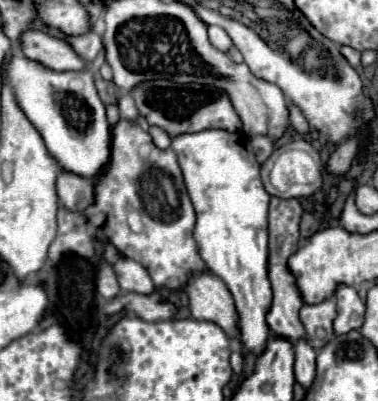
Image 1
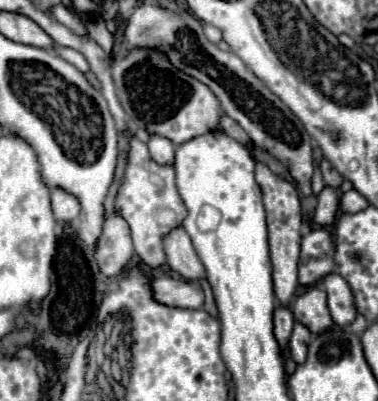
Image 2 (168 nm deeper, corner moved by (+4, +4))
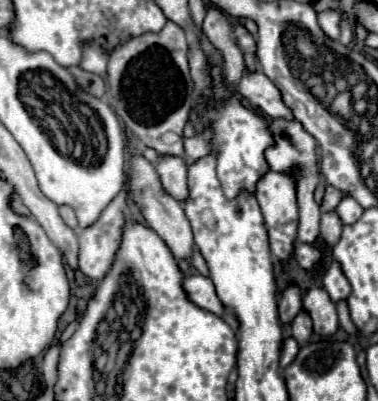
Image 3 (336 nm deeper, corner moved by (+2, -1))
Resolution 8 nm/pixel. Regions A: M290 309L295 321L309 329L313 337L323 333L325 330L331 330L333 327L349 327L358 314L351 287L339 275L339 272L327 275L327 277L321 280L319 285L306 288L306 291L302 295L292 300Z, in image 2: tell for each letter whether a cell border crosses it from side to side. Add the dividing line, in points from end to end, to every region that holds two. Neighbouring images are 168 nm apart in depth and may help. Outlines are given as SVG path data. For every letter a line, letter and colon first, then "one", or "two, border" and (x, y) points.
A: two, border (320, 283), (325, 291), (328, 310), (334, 326)

